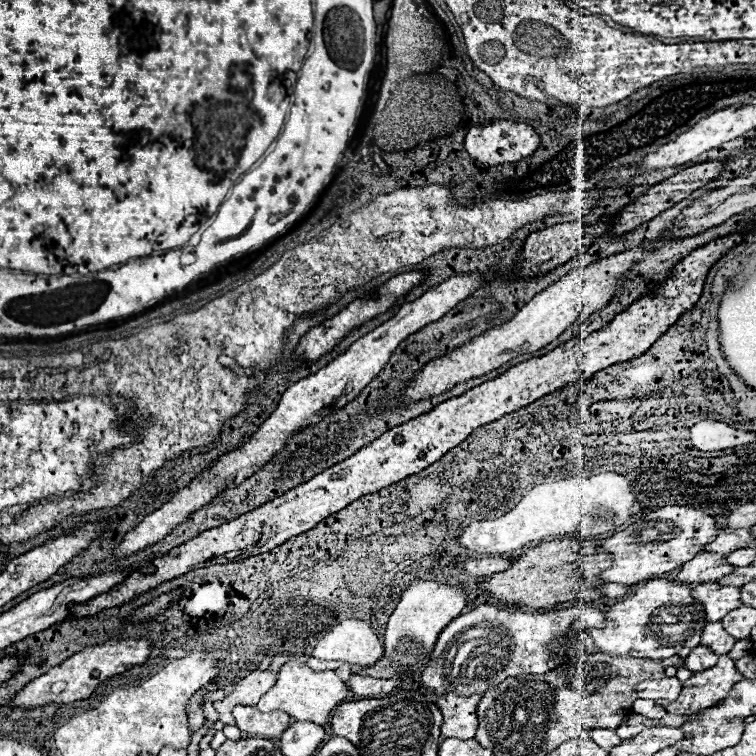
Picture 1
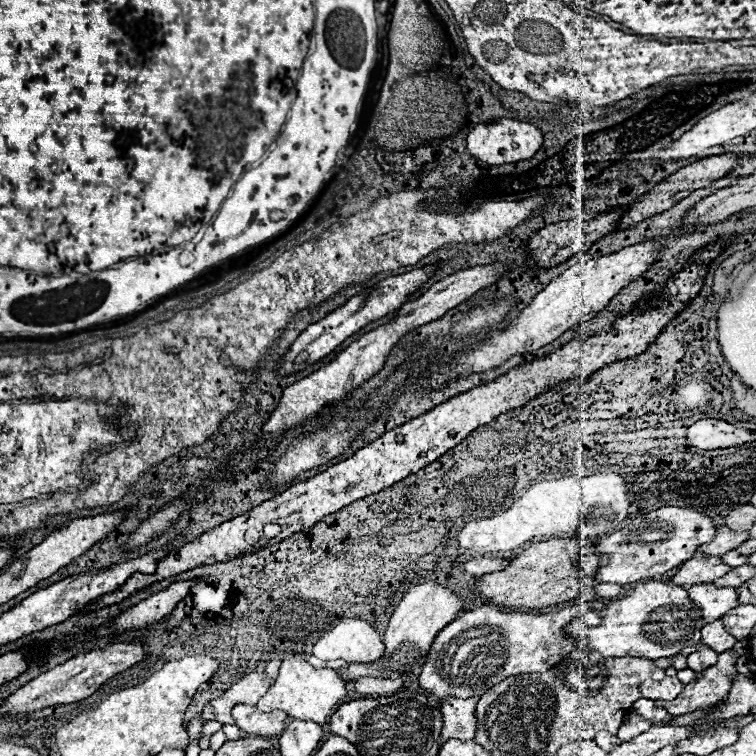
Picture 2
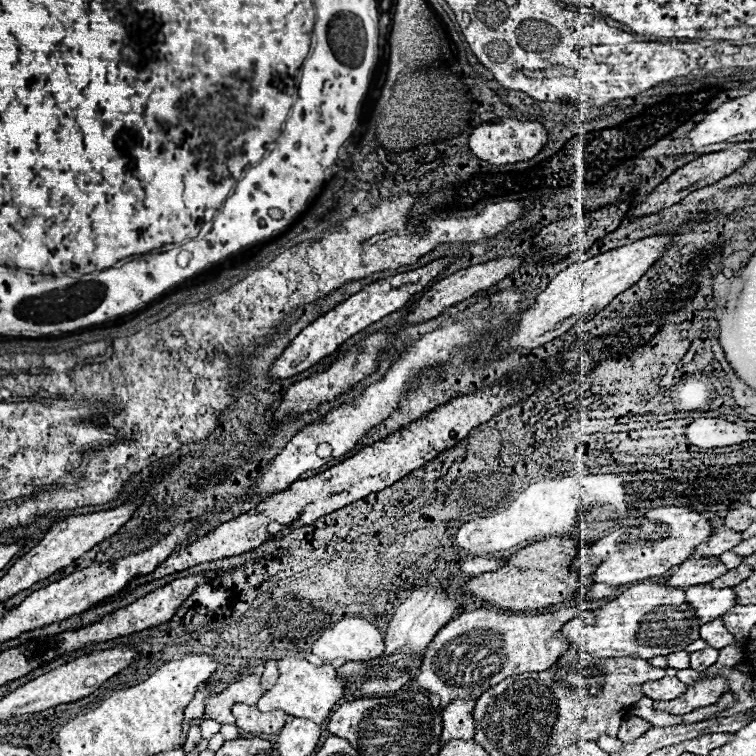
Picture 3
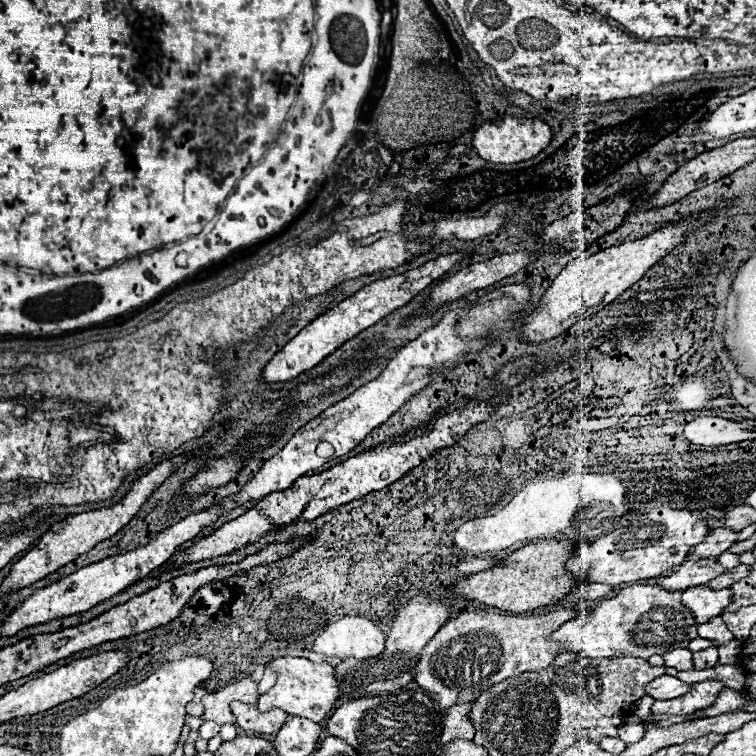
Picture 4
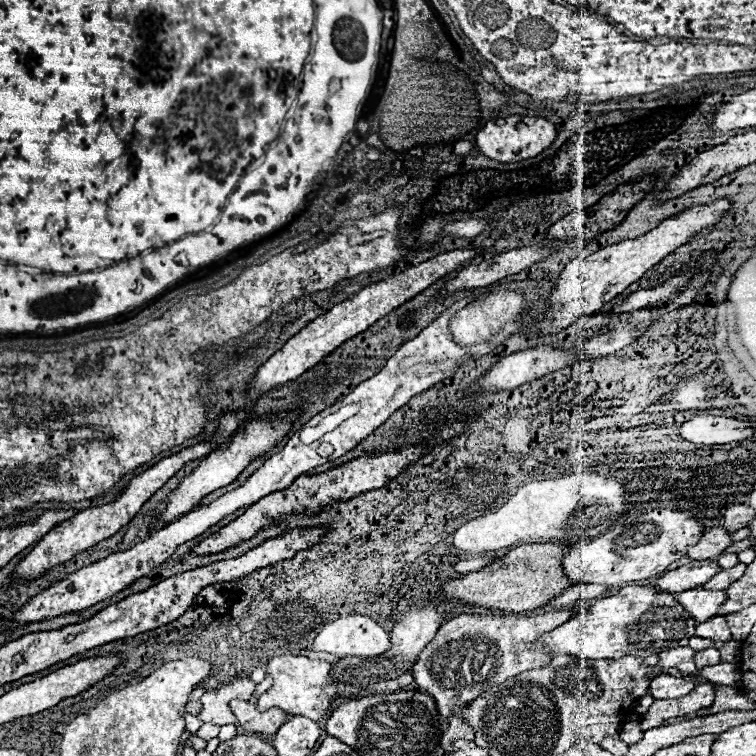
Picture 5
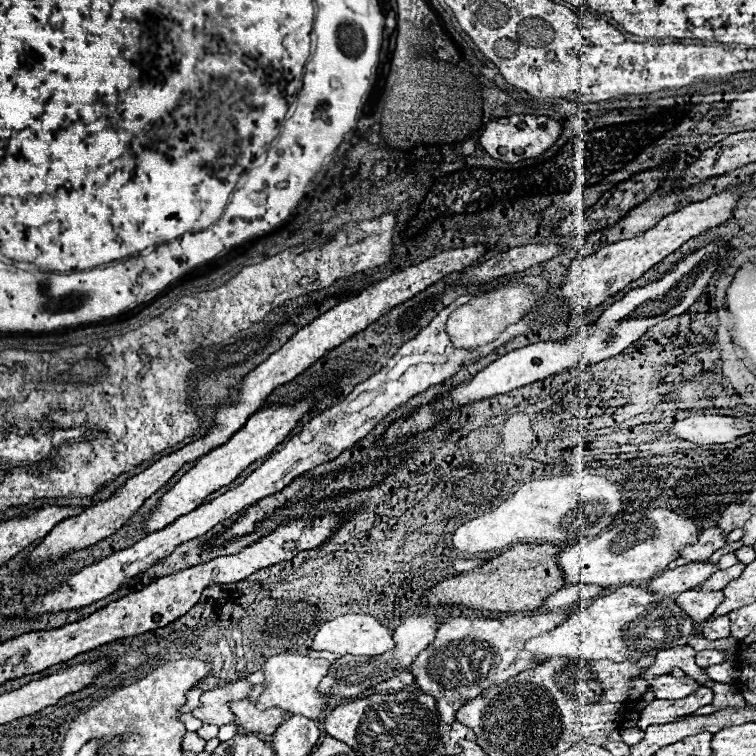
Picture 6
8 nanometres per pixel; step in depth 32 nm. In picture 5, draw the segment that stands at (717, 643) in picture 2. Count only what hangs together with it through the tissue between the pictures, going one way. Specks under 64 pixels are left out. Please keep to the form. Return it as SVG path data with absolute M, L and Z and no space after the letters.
M716 616L704 624L698 624L696 626L696 634L700 638L710 638L710 640L730 640L732 634L728 630L728 622L724 616Z

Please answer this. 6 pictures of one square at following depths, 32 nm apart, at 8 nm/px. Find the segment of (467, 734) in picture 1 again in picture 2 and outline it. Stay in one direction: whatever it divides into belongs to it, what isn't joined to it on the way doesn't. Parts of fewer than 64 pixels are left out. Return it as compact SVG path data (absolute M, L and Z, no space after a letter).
M448 698L446 702L440 704L440 712L444 718L444 726L442 726L442 744L448 738L458 738L458 740L472 740L474 732L476 732L476 718L474 718L474 710L476 710L476 702L478 698Z

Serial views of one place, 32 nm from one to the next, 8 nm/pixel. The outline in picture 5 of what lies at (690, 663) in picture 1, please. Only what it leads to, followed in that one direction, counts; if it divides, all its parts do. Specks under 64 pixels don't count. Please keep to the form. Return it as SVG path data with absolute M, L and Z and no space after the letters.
M708 648L708 650L700 650L694 654L696 666L704 668L704 666L714 666L720 662L720 652L716 648Z

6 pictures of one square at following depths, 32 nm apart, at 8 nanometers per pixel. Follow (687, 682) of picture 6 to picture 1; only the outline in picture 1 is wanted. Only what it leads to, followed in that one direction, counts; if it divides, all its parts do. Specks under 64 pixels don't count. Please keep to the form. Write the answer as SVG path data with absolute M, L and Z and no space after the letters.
M662 678L662 680L644 680L636 686L638 696L646 700L672 700L682 690L682 682L678 678Z

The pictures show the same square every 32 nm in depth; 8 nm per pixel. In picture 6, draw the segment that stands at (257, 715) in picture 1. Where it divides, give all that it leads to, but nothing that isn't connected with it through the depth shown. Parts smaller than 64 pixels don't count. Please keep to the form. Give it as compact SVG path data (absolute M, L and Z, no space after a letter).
M238 700L238 702L230 702L232 712L238 718L238 724L246 730L246 732L258 732L258 734L274 734L276 726L280 726L280 722L284 722L286 712L280 708L268 708L268 710L256 710L256 706L250 700Z

